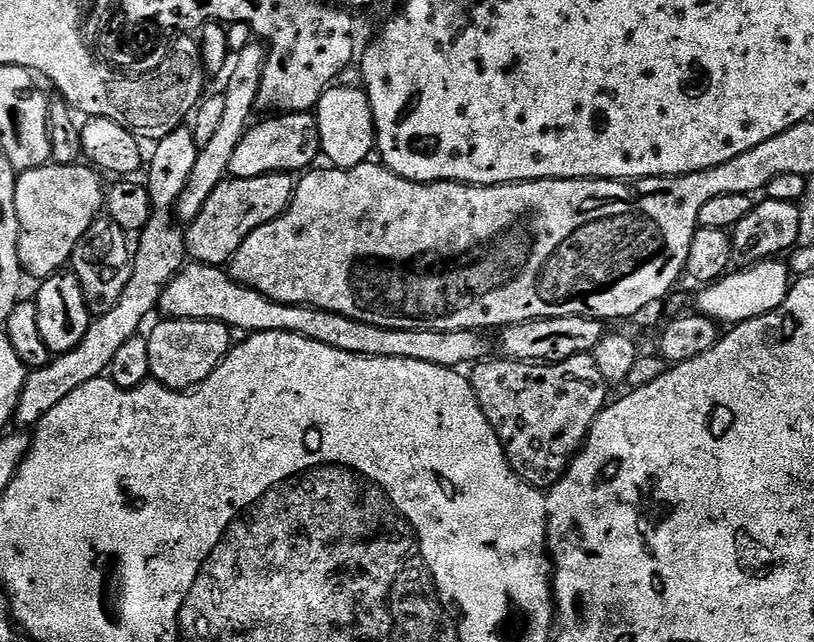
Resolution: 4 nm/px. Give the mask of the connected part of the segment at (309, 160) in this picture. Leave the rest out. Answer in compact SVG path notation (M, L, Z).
M306 112L276 114L271 118L264 118L261 124L253 123L244 133L242 142L238 142L238 150L234 150L234 158L230 158L228 176L258 178L271 172L300 174L311 169L321 156L320 134L315 115Z

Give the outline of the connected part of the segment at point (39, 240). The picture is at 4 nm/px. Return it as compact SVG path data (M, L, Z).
M49 162L42 168L26 168L23 169L16 177L16 209L18 210L18 222L20 223L20 237L18 238L18 258L20 259L21 269L25 273L28 272L32 276L40 276L39 278L47 278L49 276L56 275L71 261L72 255L75 252L75 247L78 246L79 240L101 215L102 209L106 204L106 184L103 184L101 173L97 169L89 166L84 162L77 162L75 164L57 164L55 162Z

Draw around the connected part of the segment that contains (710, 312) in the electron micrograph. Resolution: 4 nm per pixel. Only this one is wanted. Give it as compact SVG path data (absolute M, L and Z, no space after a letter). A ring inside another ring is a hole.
M773 258L763 260L757 264L749 264L737 270L729 271L728 275L699 289L700 297L696 304L701 313L711 320L724 326L735 326L746 322L750 318L758 318L762 314L770 314L786 302L790 287L790 268L783 259ZM784 263L784 264L783 264Z

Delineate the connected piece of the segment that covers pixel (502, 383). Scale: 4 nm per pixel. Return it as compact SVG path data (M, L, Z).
M592 354L575 356L557 364L523 364L520 360L496 359L481 360L470 372L472 389L482 406L482 414L486 414L502 442L508 464L521 479L535 488L551 489L563 479L572 459L588 439L593 422L609 403L610 385L602 378L602 370L598 370Z

